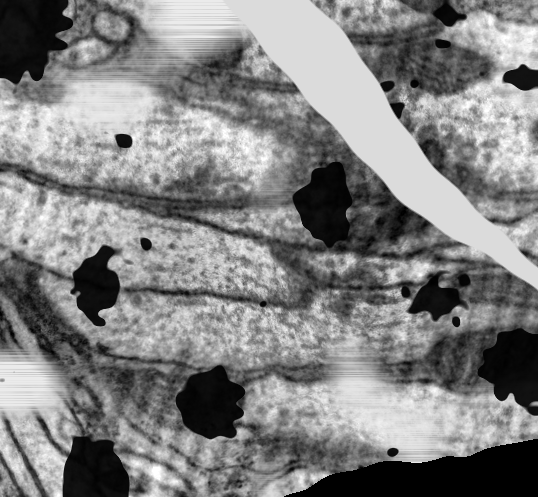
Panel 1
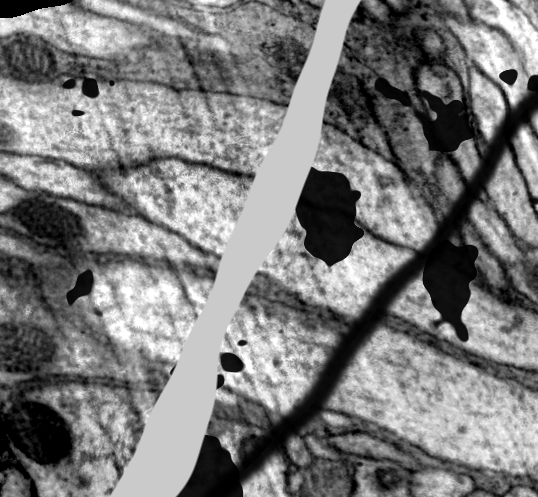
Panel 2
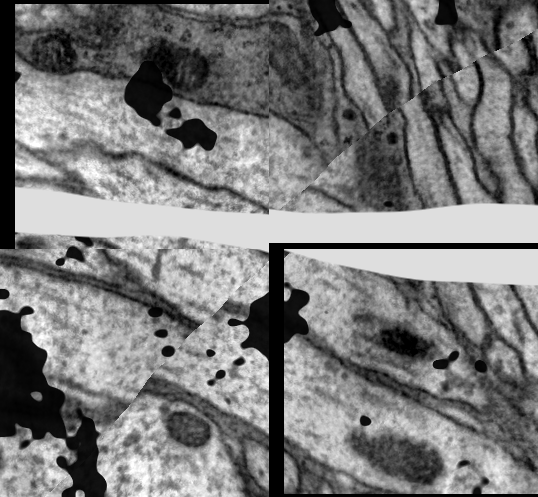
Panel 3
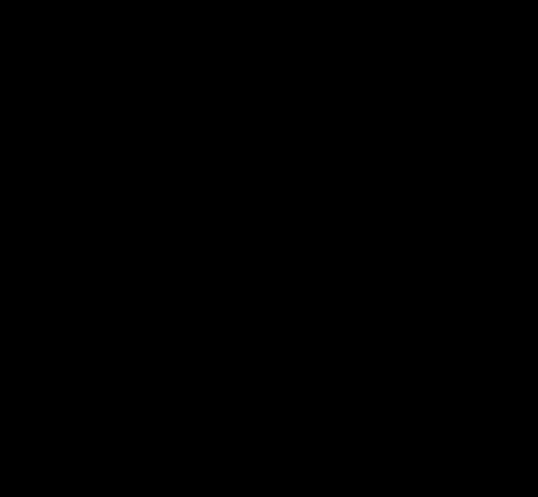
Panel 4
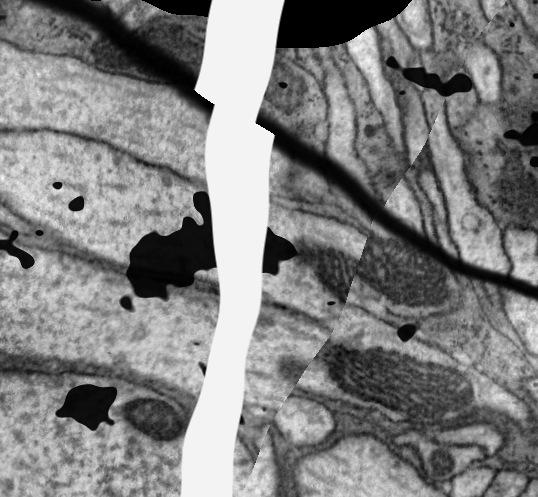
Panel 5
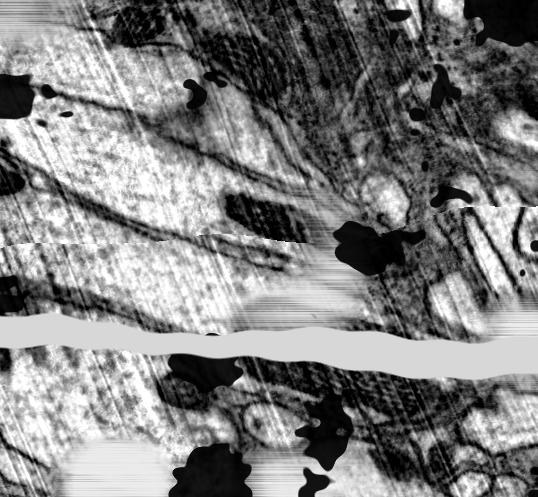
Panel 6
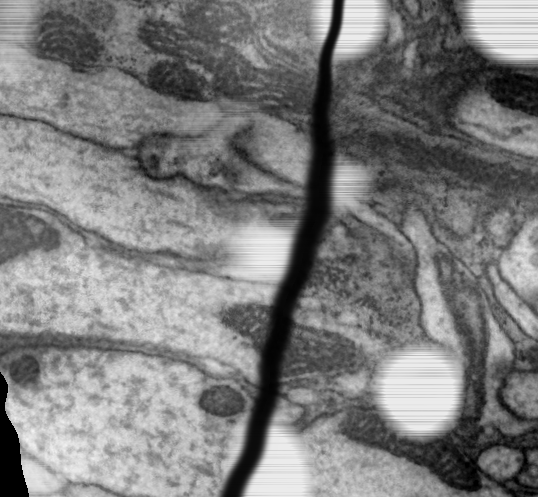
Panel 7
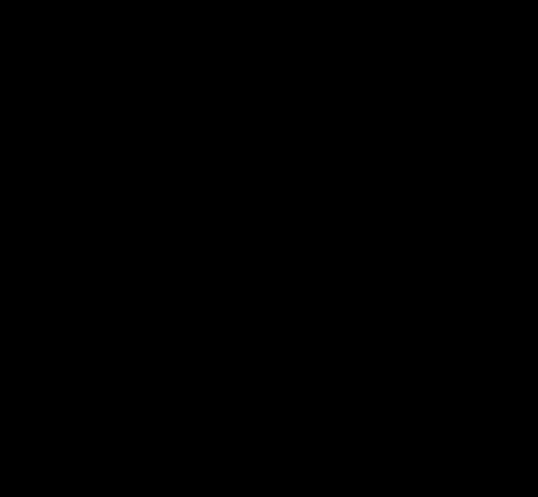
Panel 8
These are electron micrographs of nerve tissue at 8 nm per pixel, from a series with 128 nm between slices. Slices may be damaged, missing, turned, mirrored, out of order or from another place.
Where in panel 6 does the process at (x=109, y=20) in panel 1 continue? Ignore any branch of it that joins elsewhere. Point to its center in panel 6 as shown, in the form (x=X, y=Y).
(x=271, y=425)

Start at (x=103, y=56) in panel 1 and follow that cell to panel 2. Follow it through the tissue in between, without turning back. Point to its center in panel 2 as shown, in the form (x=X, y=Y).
(x=360, y=444)

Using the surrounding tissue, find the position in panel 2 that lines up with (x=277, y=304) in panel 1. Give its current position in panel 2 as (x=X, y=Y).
(x=196, y=171)

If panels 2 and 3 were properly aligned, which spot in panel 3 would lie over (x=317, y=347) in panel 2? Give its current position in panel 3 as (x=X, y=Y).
(x=288, y=358)

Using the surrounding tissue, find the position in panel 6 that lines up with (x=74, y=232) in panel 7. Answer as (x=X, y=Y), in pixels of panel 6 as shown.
(x=21, y=174)

